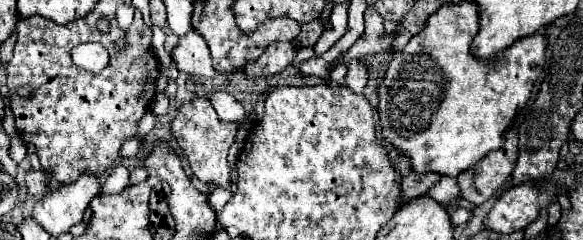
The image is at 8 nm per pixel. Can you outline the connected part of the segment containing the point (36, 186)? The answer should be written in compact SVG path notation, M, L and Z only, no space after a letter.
M29 171L25 175L25 183L31 195L45 195L47 187L49 187L49 175L45 171Z

